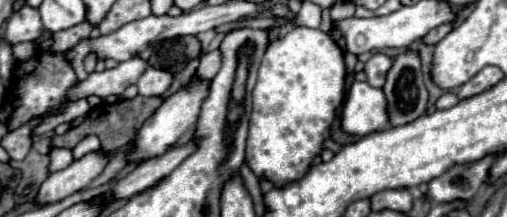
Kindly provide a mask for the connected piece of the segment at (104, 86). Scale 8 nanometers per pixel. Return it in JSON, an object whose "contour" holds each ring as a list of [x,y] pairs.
{"contour":[[[134,57],[130,61],[120,63],[114,69],[104,69],[102,73],[94,71],[84,81],[78,81],[76,85],[72,85],[66,93],[66,97],[68,97],[68,101],[78,101],[78,99],[86,99],[90,95],[96,95],[100,99],[106,99],[110,95],[120,95],[128,85],[132,85],[140,79],[140,73],[144,73],[146,67],[148,67],[148,63],[144,59]]]}

